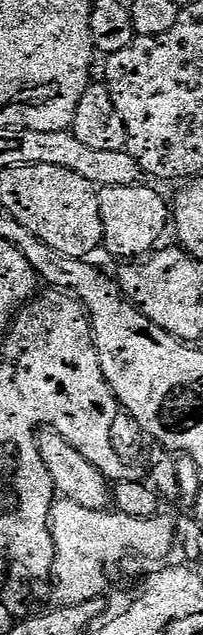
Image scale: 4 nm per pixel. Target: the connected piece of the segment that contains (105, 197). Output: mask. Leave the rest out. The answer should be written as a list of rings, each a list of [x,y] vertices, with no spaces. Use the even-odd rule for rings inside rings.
[[[139,182],[132,186],[112,186],[99,191],[98,201],[102,219],[101,247],[107,248],[114,256],[142,258],[153,253],[154,243],[165,234],[166,224],[168,228],[171,223],[172,212],[168,207],[168,200],[165,200],[156,189],[145,188],[144,184]]]

